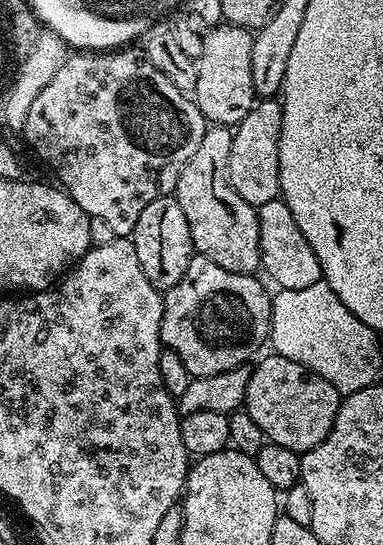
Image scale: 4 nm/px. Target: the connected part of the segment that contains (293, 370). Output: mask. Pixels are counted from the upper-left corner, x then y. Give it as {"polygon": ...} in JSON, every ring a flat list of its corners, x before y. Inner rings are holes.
{"polygon":[[273,353,267,355,267,359,259,358,253,364,244,410,256,425,260,425,269,442,299,453,311,451,328,437,332,421,336,421,340,402,338,390,303,363,288,361,288,357]]}

